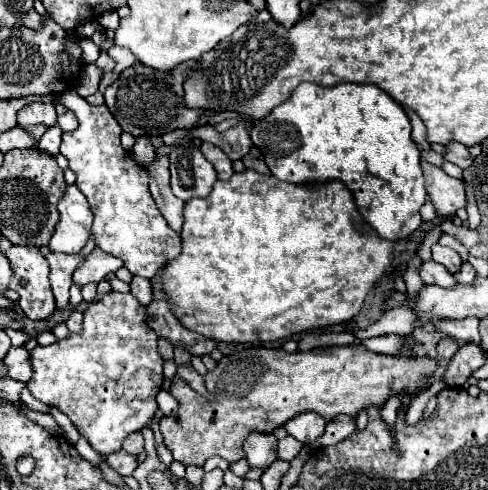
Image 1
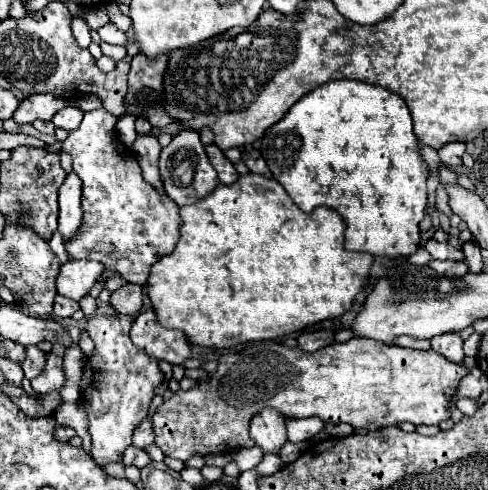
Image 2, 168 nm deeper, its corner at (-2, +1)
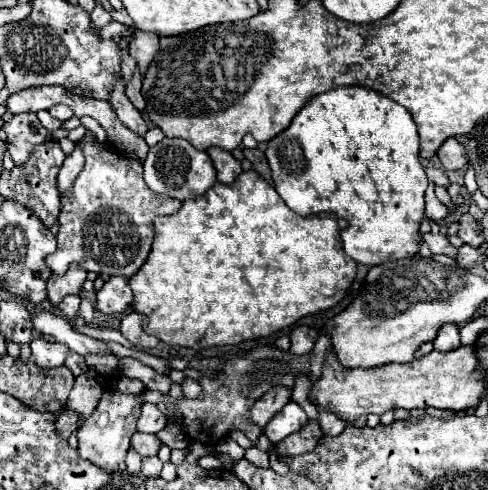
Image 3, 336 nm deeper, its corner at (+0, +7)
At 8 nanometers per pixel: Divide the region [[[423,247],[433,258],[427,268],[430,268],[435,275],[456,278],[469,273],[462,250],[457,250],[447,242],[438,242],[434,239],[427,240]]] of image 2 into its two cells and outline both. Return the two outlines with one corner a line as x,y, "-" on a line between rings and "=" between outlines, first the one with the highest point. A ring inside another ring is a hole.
434,239
427,240
423,246
429,252
433,260
465,261
462,250
457,250
447,242
438,242
=
432,260
429,263
427,268
430,268
435,275
440,277
456,278
469,273
468,265
466,265
465,261

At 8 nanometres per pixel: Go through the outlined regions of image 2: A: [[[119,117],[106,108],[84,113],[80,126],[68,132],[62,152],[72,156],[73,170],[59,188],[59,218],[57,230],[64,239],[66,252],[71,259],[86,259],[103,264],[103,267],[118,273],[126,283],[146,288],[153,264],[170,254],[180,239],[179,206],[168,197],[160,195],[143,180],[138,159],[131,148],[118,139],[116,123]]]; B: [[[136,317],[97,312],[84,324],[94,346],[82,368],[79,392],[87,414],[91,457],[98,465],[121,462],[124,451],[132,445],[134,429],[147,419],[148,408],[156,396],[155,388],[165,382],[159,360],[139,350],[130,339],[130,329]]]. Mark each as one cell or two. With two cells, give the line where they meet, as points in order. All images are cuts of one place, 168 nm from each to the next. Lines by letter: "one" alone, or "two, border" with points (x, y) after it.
A: two, border (73, 171), (80, 180), (82, 219), (77, 232), (71, 238), (64, 241)
B: one

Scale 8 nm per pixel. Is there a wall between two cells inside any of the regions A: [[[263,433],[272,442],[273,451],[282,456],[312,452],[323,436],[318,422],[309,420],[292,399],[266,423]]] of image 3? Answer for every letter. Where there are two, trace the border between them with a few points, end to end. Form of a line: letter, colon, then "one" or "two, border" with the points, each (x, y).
A: two, border (309, 420), (298, 431), (294, 431), (273, 445)

